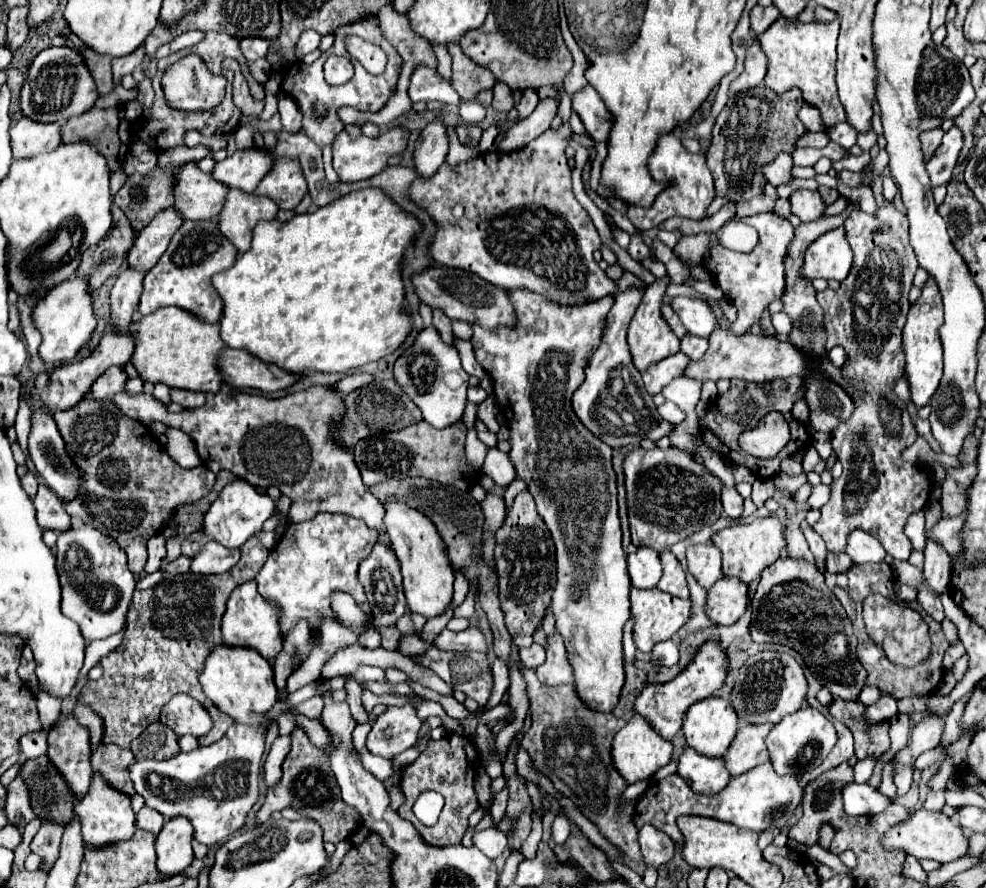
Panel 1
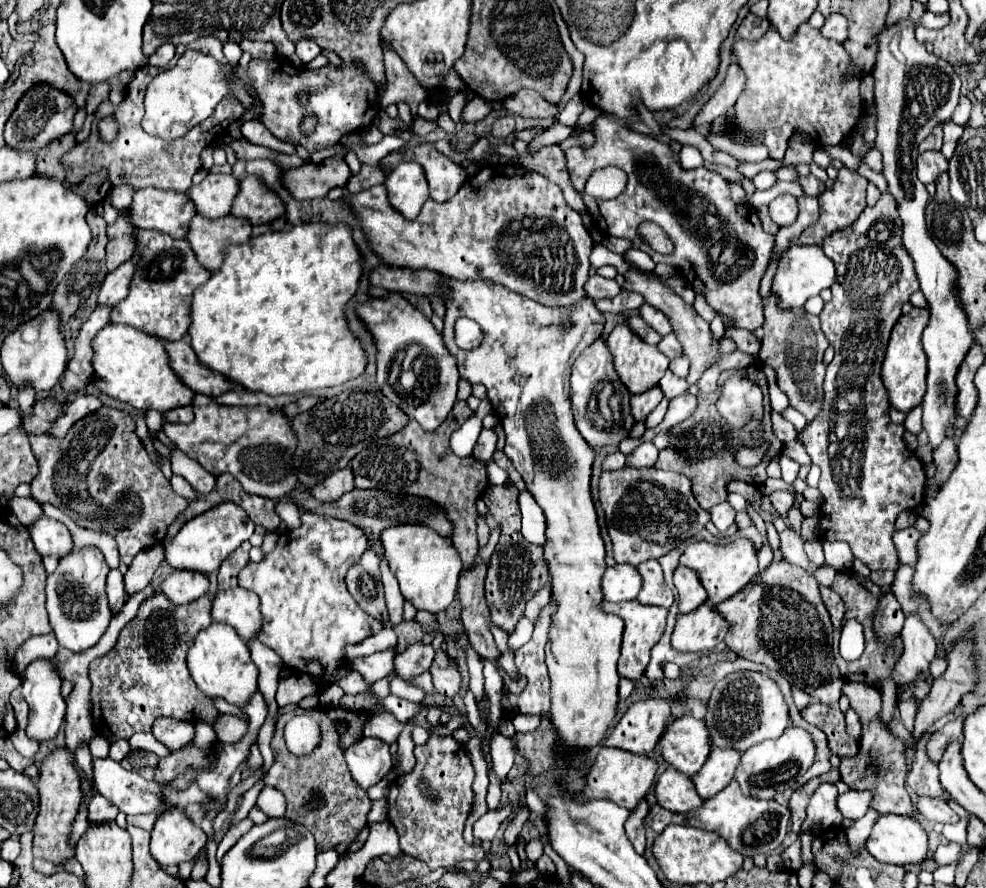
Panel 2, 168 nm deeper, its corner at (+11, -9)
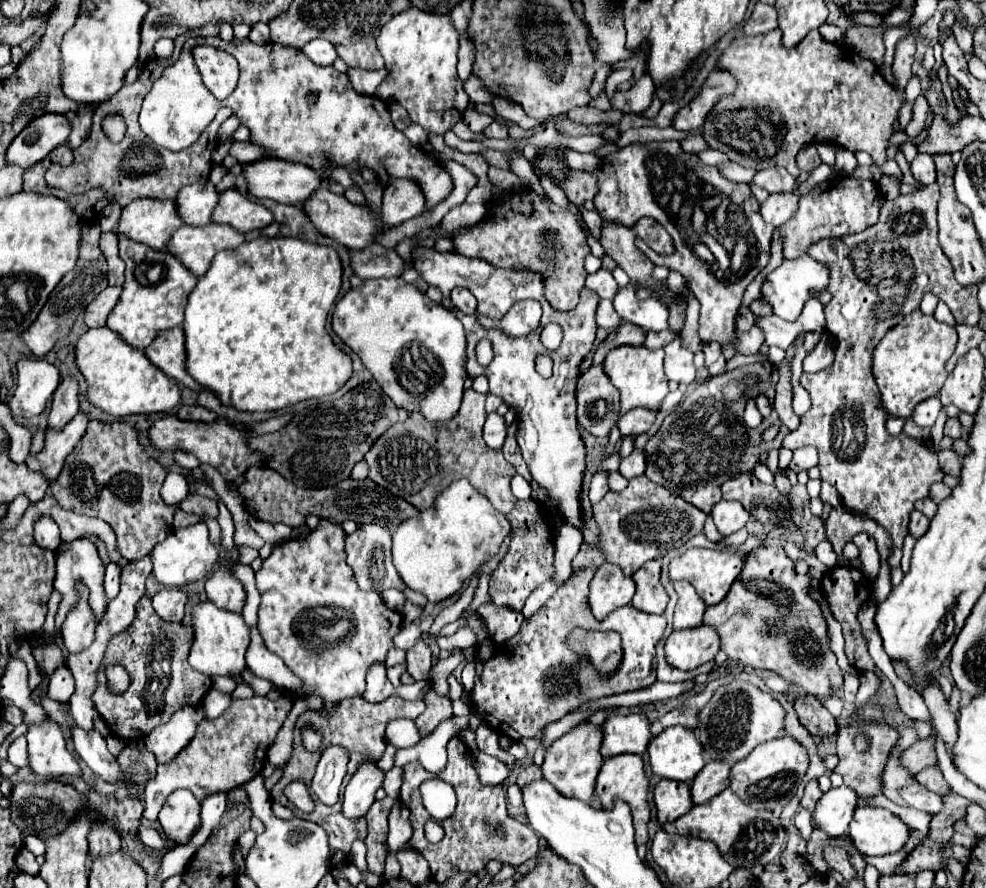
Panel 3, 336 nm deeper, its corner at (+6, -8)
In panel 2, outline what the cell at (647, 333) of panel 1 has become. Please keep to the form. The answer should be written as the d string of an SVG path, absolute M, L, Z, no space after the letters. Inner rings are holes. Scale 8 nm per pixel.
M627 318L617 324L613 328L613 332L609 334L607 338L607 346L613 354L613 362L615 362L615 370L621 378L621 382L629 388L631 394L641 394L649 388L653 388L655 384L659 384L661 376L667 372L667 366L669 366L669 358L665 354L659 352L657 346L651 346L651 344L645 344L627 324Z

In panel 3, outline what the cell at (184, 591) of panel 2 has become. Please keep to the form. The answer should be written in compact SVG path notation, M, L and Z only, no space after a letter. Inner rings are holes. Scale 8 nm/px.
M160 589L152 597L152 607L164 621L182 621L184 617L184 605L186 605L186 593L180 589Z

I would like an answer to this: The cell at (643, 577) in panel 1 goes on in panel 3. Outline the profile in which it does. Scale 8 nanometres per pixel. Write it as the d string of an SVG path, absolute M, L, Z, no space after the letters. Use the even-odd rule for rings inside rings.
M604 563L596 569L594 579L590 581L590 609L596 619L604 619L610 611L624 607L632 601L634 581L626 577L616 565Z

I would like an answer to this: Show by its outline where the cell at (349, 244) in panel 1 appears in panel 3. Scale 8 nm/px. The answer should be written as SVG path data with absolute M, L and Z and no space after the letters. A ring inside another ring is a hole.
M258 237L250 243L242 243L236 249L220 251L214 257L206 275L198 279L196 287L188 295L186 321L184 321L184 329L186 329L184 331L186 333L186 363L184 365L186 365L186 371L190 373L190 377L196 379L196 383L200 383L204 389L212 391L214 397L218 397L218 401L222 405L232 405L240 411L250 411L250 413L254 413L254 411L260 411L260 413L280 411L280 409L292 407L292 405L306 401L306 399L318 399L318 397L336 393L352 375L350 357L344 351L340 351L338 347L334 347L330 335L324 329L326 315L338 297L340 285L342 285L342 263L340 263L336 251L332 247L318 247L318 243L308 243L308 241L294 239L294 237L274 237L274 239Z

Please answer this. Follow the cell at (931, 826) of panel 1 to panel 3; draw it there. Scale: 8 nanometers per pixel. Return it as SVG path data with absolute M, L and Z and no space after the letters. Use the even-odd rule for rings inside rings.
M856 807L848 837L862 855L886 855L902 849L908 839L906 825L886 809Z

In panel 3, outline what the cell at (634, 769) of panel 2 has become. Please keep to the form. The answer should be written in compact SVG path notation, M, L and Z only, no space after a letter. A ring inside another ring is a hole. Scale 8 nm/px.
M626 753L626 755L616 755L612 759L604 759L598 781L596 781L596 797L602 801L604 807L614 807L614 799L622 799L624 803L630 805L632 819L634 819L634 831L636 831L636 845L642 845L648 841L648 819L650 819L650 807L648 807L648 779L644 775L644 763L642 757Z

